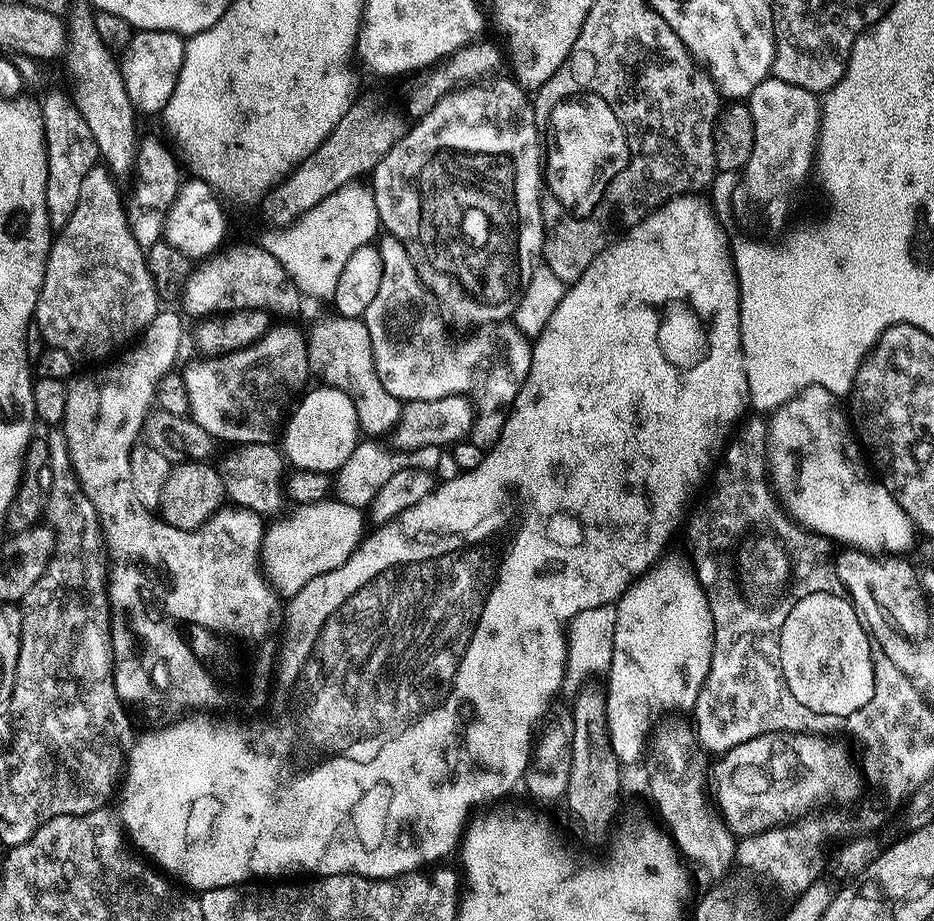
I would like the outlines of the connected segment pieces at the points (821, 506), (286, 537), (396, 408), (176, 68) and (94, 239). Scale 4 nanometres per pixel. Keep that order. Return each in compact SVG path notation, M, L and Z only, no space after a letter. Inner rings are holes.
M815 384L802 390L793 400L788 400L771 413L770 468L774 473L779 493L782 496L784 494L783 499L787 501L790 508L792 503L791 511L803 527L825 538L834 536L842 540L843 545L853 546L863 552L904 554L906 553L904 551L908 547L909 551L914 544L912 520L902 510L902 506L898 506L892 491L870 471L865 453L854 435L853 425L845 409L843 407L840 409L840 404L841 401L833 392Z
M335 498L326 499L322 503L297 505L294 510L294 515L273 525L270 524L265 529L263 546L260 549L262 570L268 582L286 598L298 594L298 590L302 590L302 586L306 586L306 582L310 582L310 578L314 578L318 574L326 574L346 563L350 554L359 547L366 535L363 516L365 513L361 509L344 504Z
M337 314L331 316L329 320L314 325L312 333L307 333L309 365L313 369L320 368L321 374L324 375L323 383L327 387L342 390L346 398L354 402L356 423L365 437L384 436L399 425L402 401L387 392L378 378L370 346L370 330L366 330L363 319Z
M133 31L132 40L124 48L118 63L126 86L126 94L137 113L163 113L170 102L170 94L174 94L174 86L178 86L178 74L182 70L185 43L185 37L178 32Z
M100 162L93 164L82 178L74 214L70 214L70 222L55 233L52 241L36 303L34 328L40 331L43 343L49 348L66 350L66 354L70 354L76 362L100 362L111 357L117 350L135 341L158 311L156 287L150 278L145 249L134 238L132 227L128 224L125 201L120 201L120 192L115 183L117 181L112 173Z

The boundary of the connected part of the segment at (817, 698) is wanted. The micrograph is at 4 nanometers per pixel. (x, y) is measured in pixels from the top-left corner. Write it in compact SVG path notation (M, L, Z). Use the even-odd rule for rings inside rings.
M845 595L810 596L796 606L782 638L782 662L786 668L785 689L789 697L804 709L822 716L836 716L844 720L868 704L878 679L872 660L874 646L862 616Z

